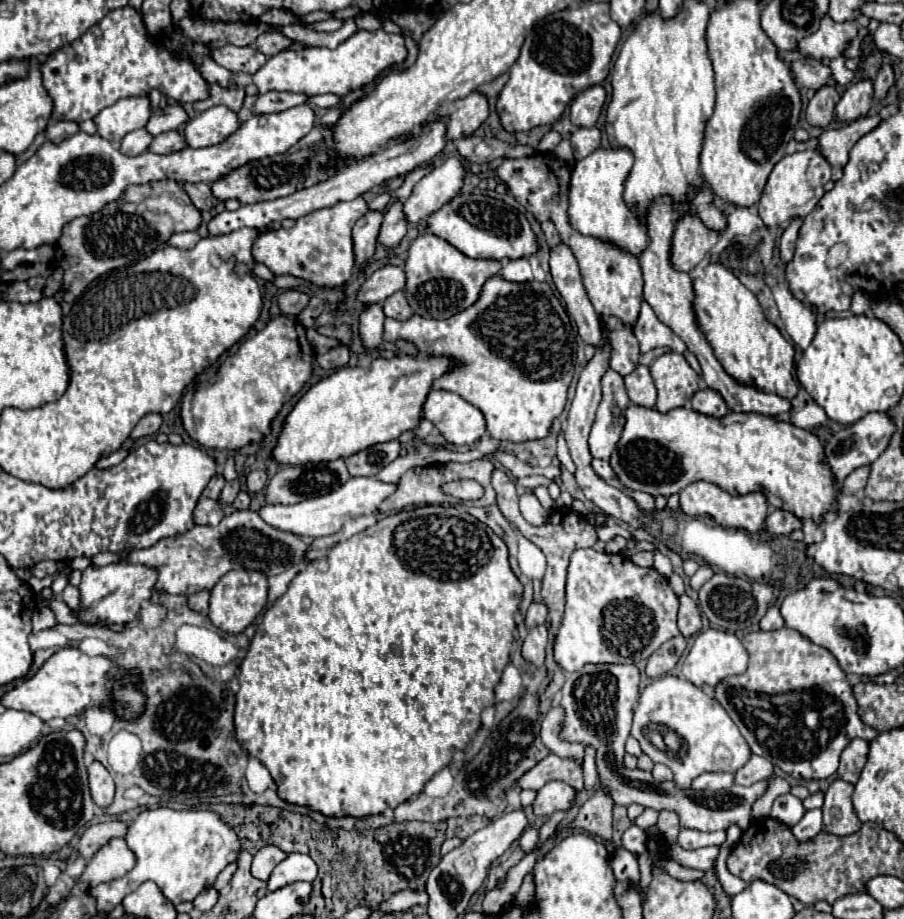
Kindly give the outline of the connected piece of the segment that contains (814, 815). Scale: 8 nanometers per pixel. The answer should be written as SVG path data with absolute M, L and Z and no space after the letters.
M820 809L808 811L794 827L790 827L790 831L800 843L814 839L822 831L822 811Z

